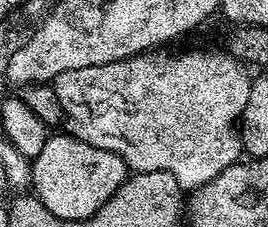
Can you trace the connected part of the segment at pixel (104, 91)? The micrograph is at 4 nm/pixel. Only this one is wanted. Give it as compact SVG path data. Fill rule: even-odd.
M195 48L180 56L167 51L171 50L152 50L101 66L65 70L53 81L53 87L64 117L75 123L79 139L115 152L131 172L165 170L177 178L180 188L194 190L240 159L239 122L245 102L249 102L252 77L226 50Z

